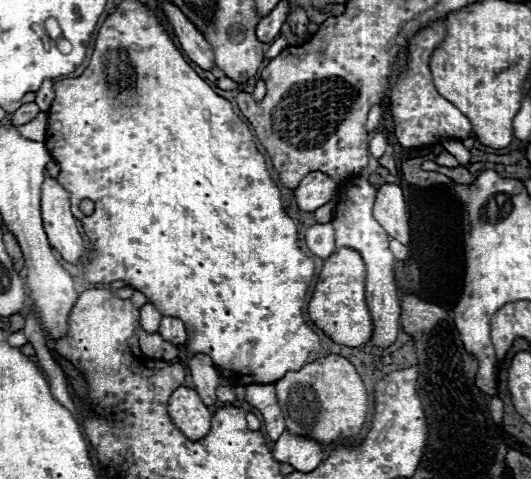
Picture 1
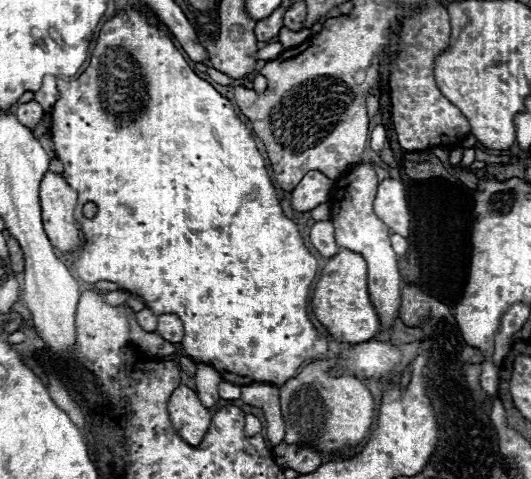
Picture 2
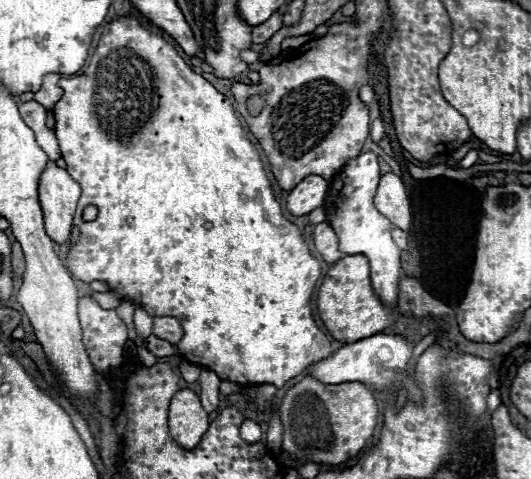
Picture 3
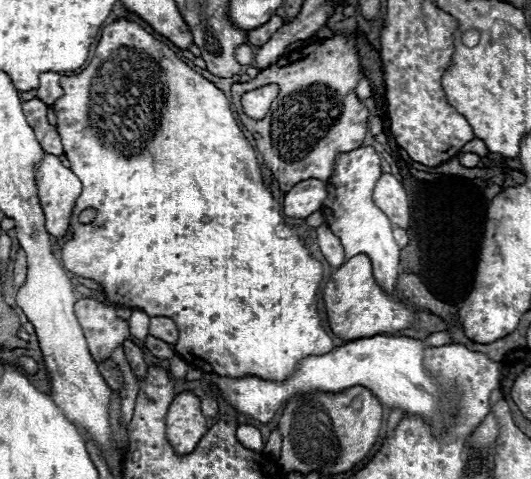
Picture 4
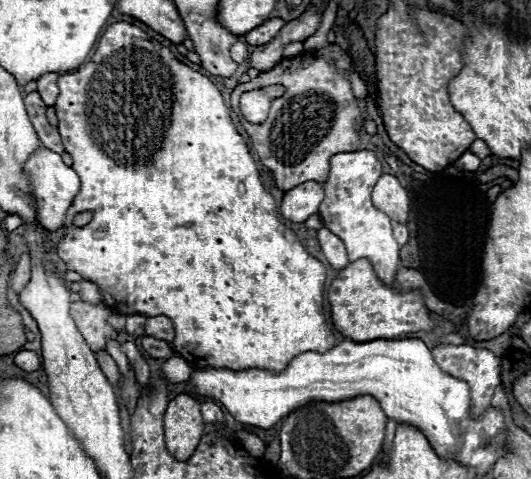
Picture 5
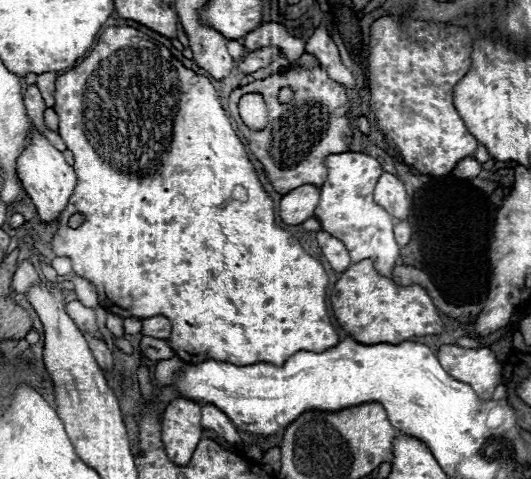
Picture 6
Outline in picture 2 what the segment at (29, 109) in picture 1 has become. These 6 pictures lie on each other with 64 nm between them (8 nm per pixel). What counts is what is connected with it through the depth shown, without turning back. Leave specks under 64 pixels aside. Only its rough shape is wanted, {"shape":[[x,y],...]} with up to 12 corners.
{"shape":[[26,102],[16,108],[18,122],[36,126],[44,114],[38,102]]}

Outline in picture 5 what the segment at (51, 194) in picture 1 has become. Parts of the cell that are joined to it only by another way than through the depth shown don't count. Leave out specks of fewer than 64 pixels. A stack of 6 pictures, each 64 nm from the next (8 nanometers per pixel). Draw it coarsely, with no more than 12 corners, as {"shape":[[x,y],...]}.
{"shape":[[44,146],[28,158],[38,218],[64,226],[80,178]]}

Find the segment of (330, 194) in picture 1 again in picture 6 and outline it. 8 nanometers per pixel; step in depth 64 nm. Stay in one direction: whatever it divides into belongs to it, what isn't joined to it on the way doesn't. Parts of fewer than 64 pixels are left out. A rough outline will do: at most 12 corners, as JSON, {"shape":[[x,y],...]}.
{"shape":[[304,184],[284,194],[280,218],[302,224],[314,216],[320,188]]}

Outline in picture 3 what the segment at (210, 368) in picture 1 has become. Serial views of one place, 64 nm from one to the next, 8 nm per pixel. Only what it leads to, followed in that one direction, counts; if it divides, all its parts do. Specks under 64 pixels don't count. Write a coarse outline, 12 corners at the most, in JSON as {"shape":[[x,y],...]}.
{"shape":[[202,370],[200,400],[206,412],[218,406],[220,378],[212,370]]}

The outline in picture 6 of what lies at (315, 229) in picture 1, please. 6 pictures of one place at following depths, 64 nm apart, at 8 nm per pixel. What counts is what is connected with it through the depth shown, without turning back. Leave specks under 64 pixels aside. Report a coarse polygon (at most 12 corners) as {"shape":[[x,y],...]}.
{"shape":[[320,230],[318,244],[336,272],[352,262],[344,244]]}

